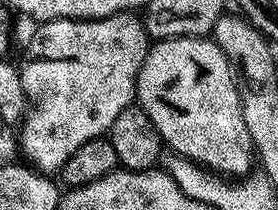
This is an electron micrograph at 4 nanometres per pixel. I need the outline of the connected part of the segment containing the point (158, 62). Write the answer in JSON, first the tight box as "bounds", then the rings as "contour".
{"bounds":[137,37,255,174],"contour":[[[183,37],[180,39],[159,39],[147,51],[138,74],[137,106],[152,121],[163,144],[173,154],[182,155],[194,163],[226,174],[249,172],[250,162],[255,162],[254,142],[248,137],[248,125],[244,125],[242,102],[238,96],[236,71],[213,38]]]}

